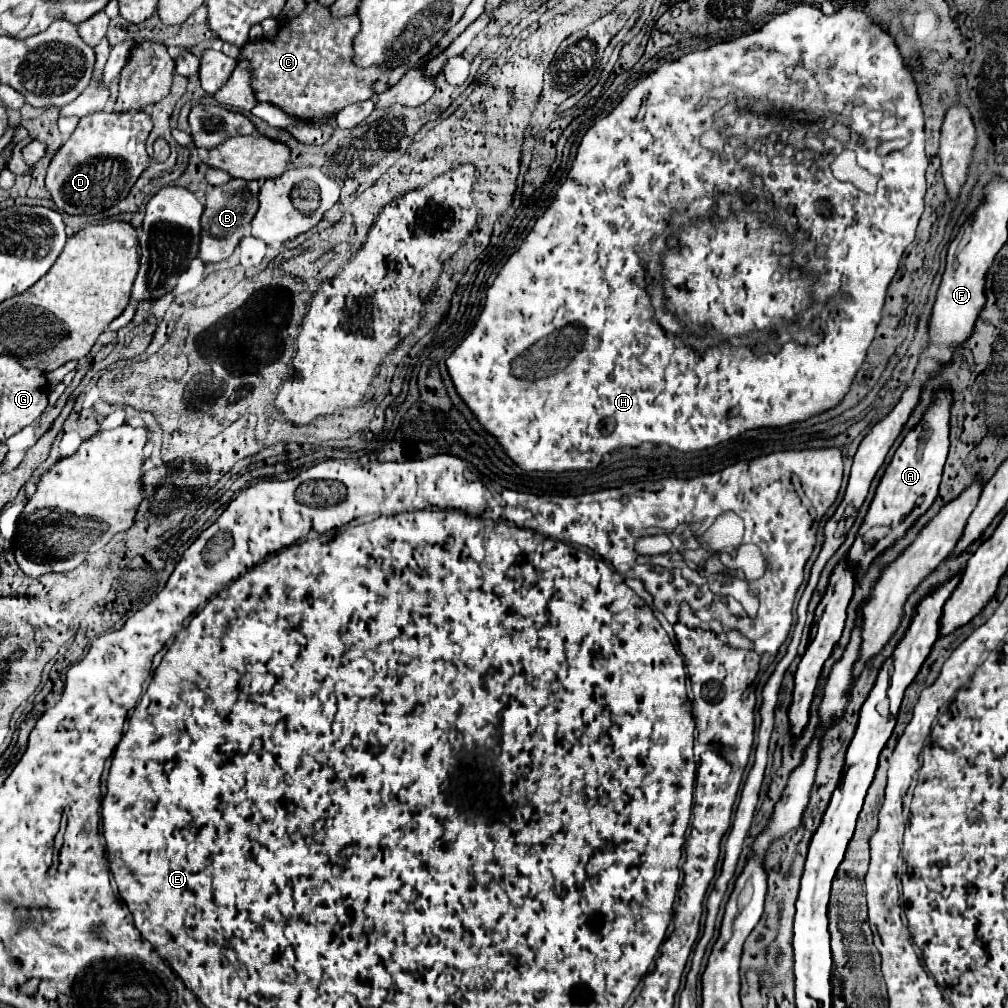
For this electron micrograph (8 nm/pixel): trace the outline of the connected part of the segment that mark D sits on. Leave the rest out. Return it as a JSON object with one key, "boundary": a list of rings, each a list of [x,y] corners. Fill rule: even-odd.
{"boundary":[[[144,110],[136,114],[94,112],[80,118],[78,128],[58,148],[46,170],[46,188],[58,210],[68,214],[98,214],[124,200],[150,164],[146,154],[150,130],[152,122]]]}

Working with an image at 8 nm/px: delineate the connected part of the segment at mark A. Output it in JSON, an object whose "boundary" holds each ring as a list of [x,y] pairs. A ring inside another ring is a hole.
{"boundary":[[[940,388],[934,392],[934,400],[928,406],[928,410],[924,412],[922,420],[906,434],[906,438],[902,440],[902,444],[898,446],[890,466],[886,468],[886,474],[882,476],[874,500],[868,508],[868,514],[858,530],[856,542],[850,548],[850,562],[854,562],[856,568],[856,576],[860,578],[866,570],[866,566],[870,564],[870,560],[880,554],[884,548],[888,548],[890,544],[894,544],[894,540],[898,540],[900,536],[904,536],[904,532],[918,520],[918,516],[922,516],[930,504],[934,502],[936,494],[938,494],[938,486],[940,486],[940,478],[942,478],[942,470],[946,464],[946,456],[948,456],[948,448],[950,448],[950,408],[952,408],[952,400],[954,394],[950,388]],[[874,526],[882,526],[888,532],[876,540],[872,546],[868,546],[864,542],[864,534],[874,528]]]}

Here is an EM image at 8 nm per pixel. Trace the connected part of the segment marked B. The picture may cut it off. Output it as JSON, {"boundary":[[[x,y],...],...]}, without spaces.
{"boundary":[[[232,180],[224,186],[214,186],[206,194],[206,210],[202,214],[202,244],[200,244],[200,258],[210,262],[220,262],[232,256],[234,248],[240,244],[242,236],[248,232],[250,222],[258,208],[258,182],[246,182],[246,180]]]}

